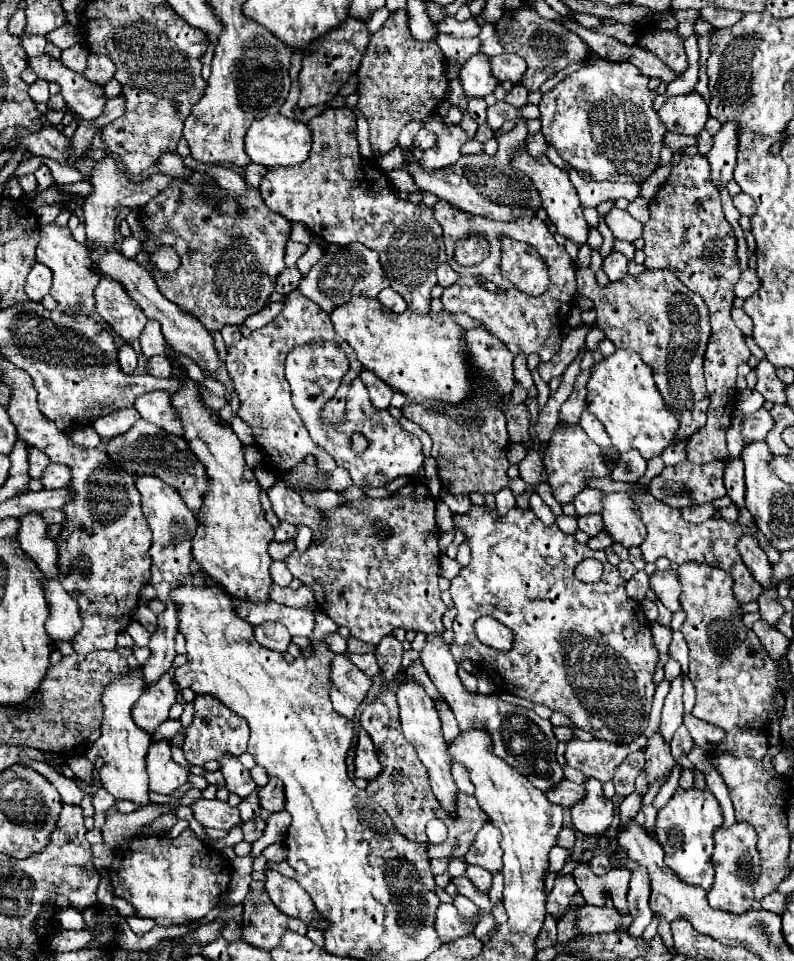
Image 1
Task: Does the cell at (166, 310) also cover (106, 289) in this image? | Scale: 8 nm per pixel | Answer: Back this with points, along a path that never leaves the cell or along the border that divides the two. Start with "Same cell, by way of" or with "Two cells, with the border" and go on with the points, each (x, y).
Two cells, with the border (101, 276), (108, 276), (120, 281), (128, 295), (140, 305), (141, 310), (149, 320)

